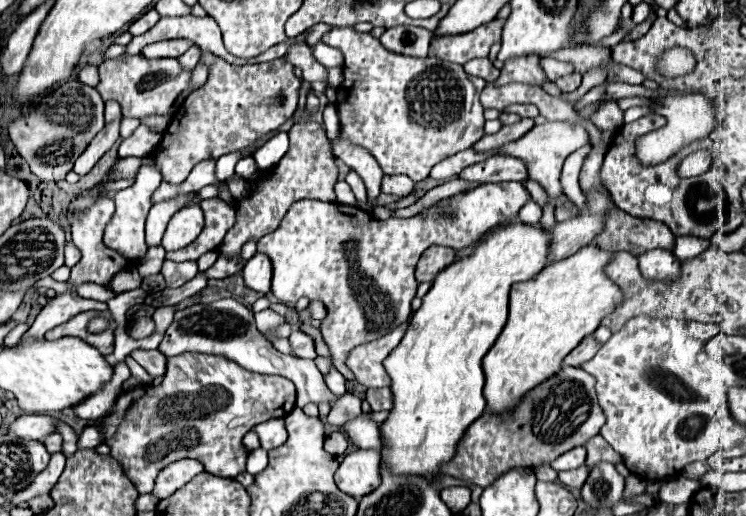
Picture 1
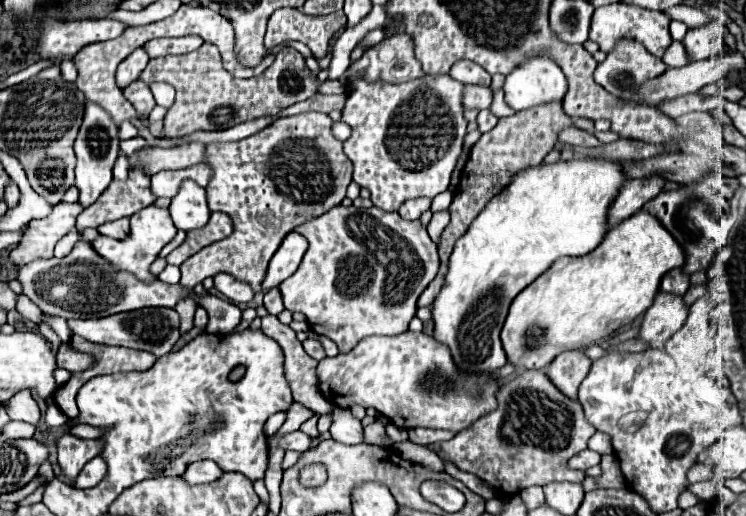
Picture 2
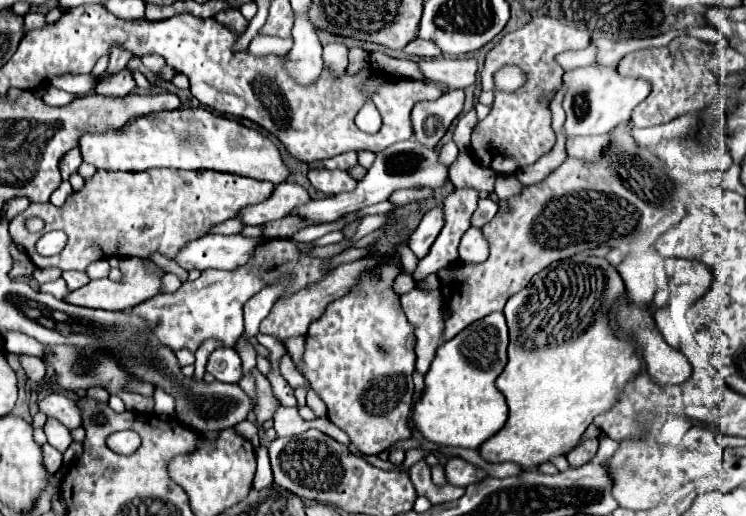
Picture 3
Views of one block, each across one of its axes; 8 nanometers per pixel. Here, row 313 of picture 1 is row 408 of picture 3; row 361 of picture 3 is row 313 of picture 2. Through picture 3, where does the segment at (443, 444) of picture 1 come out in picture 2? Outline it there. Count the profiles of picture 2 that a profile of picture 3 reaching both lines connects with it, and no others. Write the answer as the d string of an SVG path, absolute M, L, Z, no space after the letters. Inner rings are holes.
M572 158L520 170L498 196L488 200L468 226L466 234L456 240L444 286L432 308L434 338L450 348L460 370L492 372L506 364L500 330L512 300L542 272L546 272L556 258L584 256L604 240L608 232L608 208L628 180L630 178L624 176L624 166L620 162L606 158Z

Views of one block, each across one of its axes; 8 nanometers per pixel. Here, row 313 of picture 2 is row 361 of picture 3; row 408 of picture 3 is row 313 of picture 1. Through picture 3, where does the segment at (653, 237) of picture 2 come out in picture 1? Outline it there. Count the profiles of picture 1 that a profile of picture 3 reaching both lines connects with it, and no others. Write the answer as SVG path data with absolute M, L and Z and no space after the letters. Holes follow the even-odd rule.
M584 246L576 254L546 266L540 276L512 286L506 326L482 360L488 412L494 416L510 412L532 388L556 376L562 368L564 356L600 326L600 320L612 312L614 304L622 302L620 288L602 272L610 258L612 252Z

